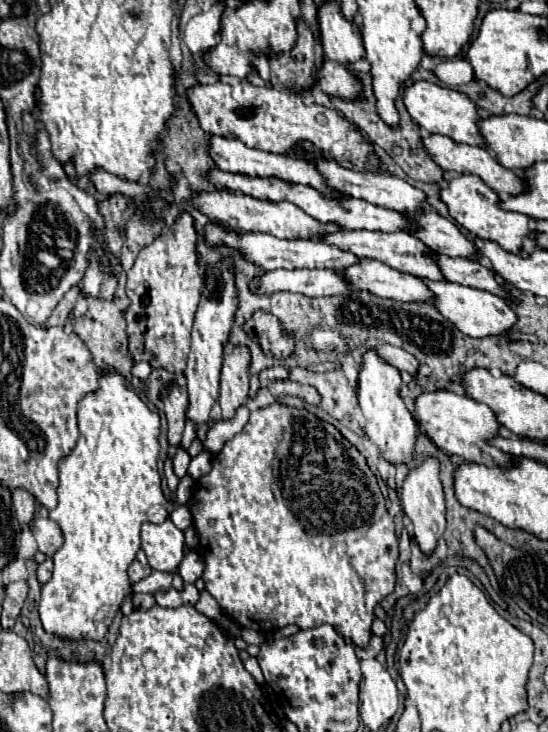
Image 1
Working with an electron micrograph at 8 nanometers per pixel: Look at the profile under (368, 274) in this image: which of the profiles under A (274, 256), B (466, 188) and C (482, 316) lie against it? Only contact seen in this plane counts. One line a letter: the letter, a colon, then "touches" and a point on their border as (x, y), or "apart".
A: touches (350, 266)
B: apart
C: touches (430, 290)

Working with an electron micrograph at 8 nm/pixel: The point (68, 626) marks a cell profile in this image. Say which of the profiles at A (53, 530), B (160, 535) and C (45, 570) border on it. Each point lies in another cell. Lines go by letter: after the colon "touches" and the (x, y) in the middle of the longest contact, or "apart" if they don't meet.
A: touches (60, 530)
B: touches (142, 525)
C: touches (52, 572)

